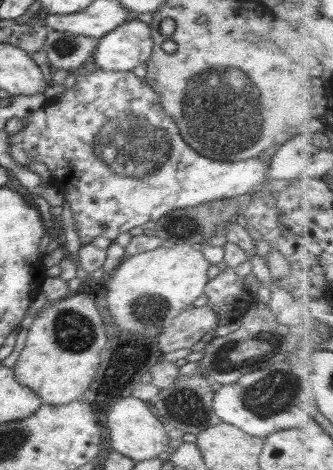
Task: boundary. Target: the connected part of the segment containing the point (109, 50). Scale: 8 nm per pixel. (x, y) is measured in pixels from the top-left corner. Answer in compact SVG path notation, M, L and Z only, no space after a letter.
M133 16L102 36L92 55L99 69L132 71L150 59L153 43L150 25Z

